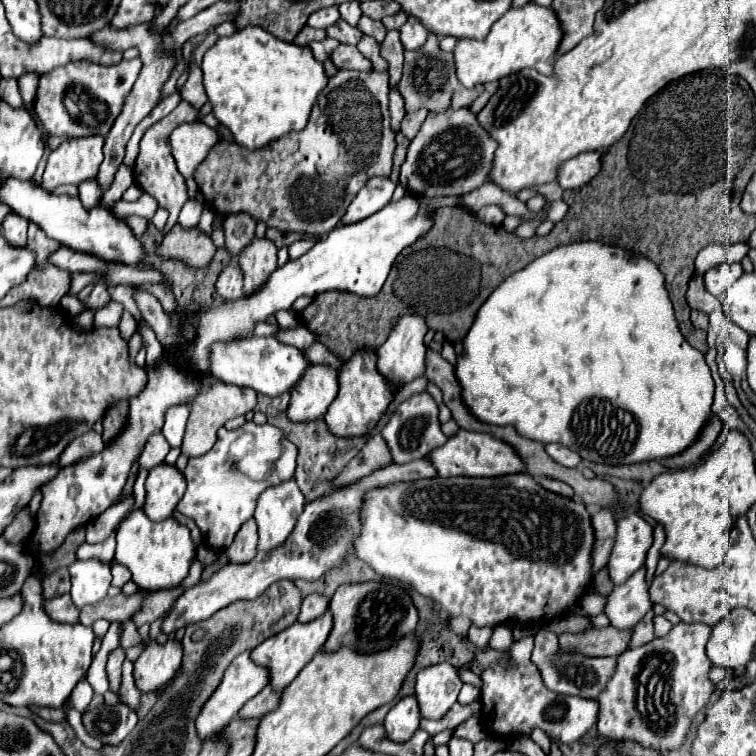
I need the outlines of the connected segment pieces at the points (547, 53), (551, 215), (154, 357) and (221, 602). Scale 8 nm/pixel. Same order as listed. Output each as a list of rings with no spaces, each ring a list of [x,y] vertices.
[[[534,2],[522,8],[510,8],[498,22],[494,22],[486,40],[458,40],[454,48],[456,76],[462,86],[474,88],[476,84],[500,80],[522,68],[536,68],[542,74],[552,74],[560,40],[562,28],[552,8],[542,8]]]
[[[556,200],[556,202],[546,202],[546,206],[542,208],[546,212],[546,220],[552,222],[560,222],[568,210],[568,206],[564,204],[564,200]]]
[[[142,322],[140,328],[142,328],[144,348],[146,348],[146,364],[144,364],[144,368],[150,370],[150,368],[156,368],[156,366],[158,366],[158,360],[162,358],[162,346],[158,344],[152,328],[150,328],[146,322]]]
[[[426,458],[414,460],[408,464],[394,464],[392,462],[348,488],[332,490],[332,492],[324,494],[322,498],[308,502],[304,512],[298,518],[296,528],[292,530],[290,538],[282,546],[278,546],[266,554],[262,550],[258,550],[256,558],[248,564],[224,564],[206,582],[198,582],[196,586],[184,590],[184,594],[174,602],[172,610],[164,618],[160,630],[170,636],[172,632],[176,632],[180,628],[208,620],[212,614],[216,614],[220,608],[226,608],[232,602],[258,598],[272,582],[278,582],[278,580],[298,580],[298,578],[318,580],[322,576],[322,572],[334,568],[336,564],[342,564],[346,560],[348,550],[352,550],[352,542],[362,528],[360,526],[360,508],[362,508],[362,498],[364,498],[366,490],[370,490],[374,486],[386,486],[392,482],[414,482],[420,478],[434,478],[434,476],[436,476],[436,468]]]

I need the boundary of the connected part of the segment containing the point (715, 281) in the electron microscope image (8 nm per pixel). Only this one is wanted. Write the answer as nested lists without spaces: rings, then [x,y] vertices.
[[[722,264],[722,266],[716,266],[712,268],[706,276],[704,276],[704,284],[706,284],[706,290],[716,296],[716,298],[722,298],[730,286],[730,270],[728,270],[728,264]]]

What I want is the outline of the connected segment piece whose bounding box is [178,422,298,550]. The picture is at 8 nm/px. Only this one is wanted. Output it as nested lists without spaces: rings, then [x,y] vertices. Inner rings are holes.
[[[246,422],[244,426],[236,428],[236,430],[226,430],[220,428],[218,430],[218,440],[212,446],[212,450],[208,450],[204,456],[198,458],[190,458],[188,466],[184,470],[184,478],[186,478],[186,494],[184,498],[178,502],[178,512],[192,518],[196,522],[196,526],[202,532],[202,538],[206,544],[210,544],[216,550],[224,550],[234,542],[234,536],[238,532],[238,528],[250,520],[254,516],[254,508],[256,508],[256,500],[258,496],[276,484],[282,484],[286,480],[294,478],[294,470],[296,470],[296,456],[298,456],[298,448],[288,446],[288,454],[284,450],[284,434],[280,428],[270,426],[270,424],[254,424],[254,422]]]

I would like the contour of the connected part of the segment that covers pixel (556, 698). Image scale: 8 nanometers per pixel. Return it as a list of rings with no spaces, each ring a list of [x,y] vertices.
[[[530,636],[522,638],[520,642],[504,650],[508,654],[508,666],[496,662],[484,668],[482,688],[480,688],[482,722],[488,728],[488,732],[500,736],[510,736],[510,734],[530,736],[534,728],[540,728],[554,742],[574,744],[582,740],[582,736],[598,720],[598,702],[580,696],[564,696],[548,690],[540,680],[538,668],[530,662],[532,644],[534,638]]]

